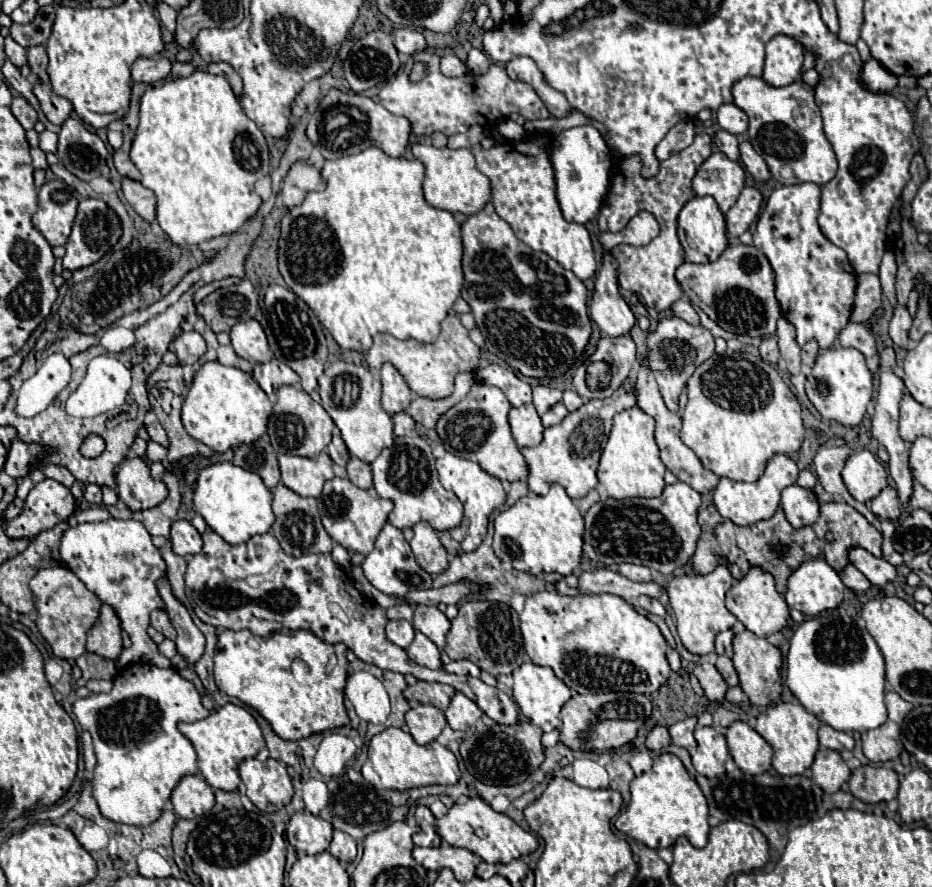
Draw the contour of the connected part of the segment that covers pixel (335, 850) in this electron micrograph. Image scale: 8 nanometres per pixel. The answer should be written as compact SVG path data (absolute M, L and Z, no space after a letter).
M335 830L335 832L333 832L331 846L329 846L329 852L331 852L337 860L341 860L343 864L349 864L349 862L353 862L355 856L357 856L357 844L355 844L355 840L353 840L347 832Z

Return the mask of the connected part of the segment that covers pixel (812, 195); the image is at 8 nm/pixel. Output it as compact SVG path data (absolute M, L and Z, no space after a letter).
M817 184L781 186L773 190L763 214L759 216L757 228L753 232L753 244L769 258L775 270L777 300L781 304L783 316L795 326L797 344L805 346L809 340L817 340L821 348L829 348L837 340L845 324L849 322L849 314L853 306L853 292L855 292L855 272L847 260L847 254L839 246L831 244L819 230L817 214L819 214L819 186Z

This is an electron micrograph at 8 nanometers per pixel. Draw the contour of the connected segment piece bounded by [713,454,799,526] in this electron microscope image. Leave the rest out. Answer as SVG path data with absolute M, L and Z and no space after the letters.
M777 454L767 462L765 474L753 484L735 482L731 478L721 478L719 484L715 486L713 502L715 502L715 506L717 506L717 510L723 518L729 518L731 522L735 522L739 526L753 526L759 520L767 520L775 514L775 510L779 508L781 490L787 488L787 486L793 486L797 482L797 474L799 474L797 464L789 456Z

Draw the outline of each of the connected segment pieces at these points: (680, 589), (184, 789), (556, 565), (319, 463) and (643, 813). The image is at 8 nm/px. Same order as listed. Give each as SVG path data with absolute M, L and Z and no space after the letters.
M717 566L713 572L705 576L693 576L683 574L675 576L667 586L669 602L677 618L677 634L681 638L681 644L695 656L707 656L715 650L715 636L723 630L733 628L737 618L725 608L725 594L729 592L733 584L733 576L725 566Z
M195 774L181 778L181 782L171 794L171 802L173 802L173 810L181 818L191 820L203 816L215 806L215 794L213 788L205 782L205 778Z
M553 484L547 496L523 496L511 508L495 516L493 552L501 562L509 562L515 570L533 576L541 572L559 572L561 576L567 576L581 562L583 516L573 500L567 496L565 488Z
M325 452L315 458L281 454L279 466L283 484L299 496L317 498L323 490L323 484L333 478L333 460Z
M661 754L653 764L655 766L649 772L637 776L631 782L631 802L629 802L627 810L615 820L615 828L619 832L627 834L629 838L635 838L637 842L643 842L645 846L655 848L655 850L671 848L679 836L685 836L693 846L703 848L709 838L709 824L707 824L709 810L707 810L707 800L705 800L699 784L687 774L683 762L675 754Z

